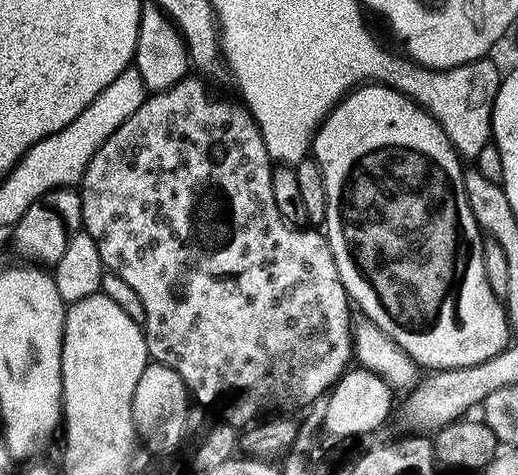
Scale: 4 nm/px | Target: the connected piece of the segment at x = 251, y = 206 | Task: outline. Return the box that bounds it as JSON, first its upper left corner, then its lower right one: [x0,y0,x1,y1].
[80,76,354,428]

